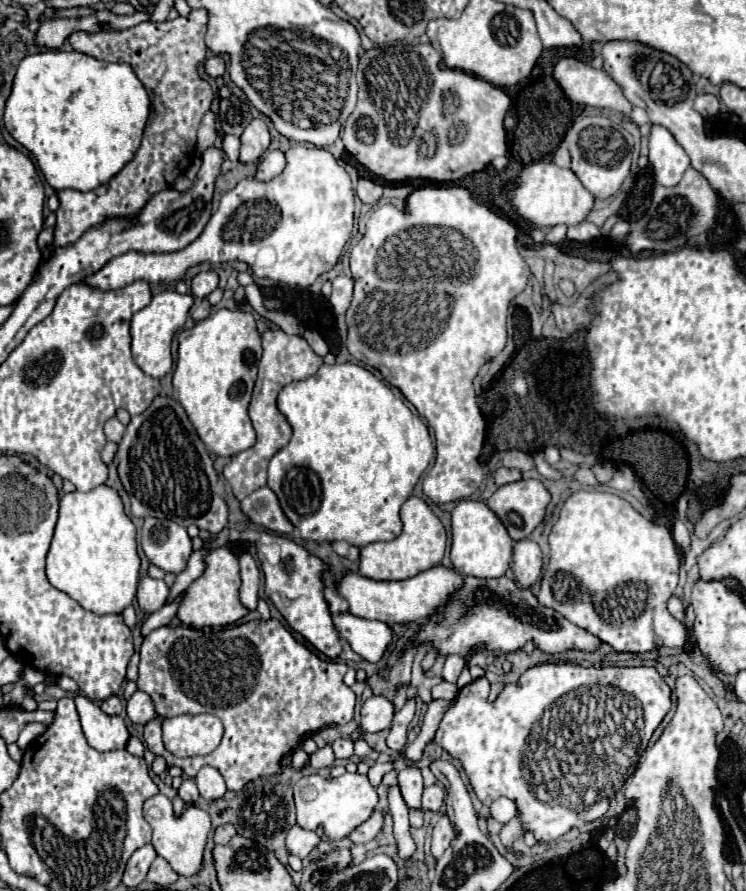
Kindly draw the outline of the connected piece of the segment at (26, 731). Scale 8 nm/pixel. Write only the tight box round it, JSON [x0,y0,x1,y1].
[17,722,47,750]

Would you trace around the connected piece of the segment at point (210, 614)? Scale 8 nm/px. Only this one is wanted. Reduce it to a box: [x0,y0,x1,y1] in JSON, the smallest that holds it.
[177,548,247,628]

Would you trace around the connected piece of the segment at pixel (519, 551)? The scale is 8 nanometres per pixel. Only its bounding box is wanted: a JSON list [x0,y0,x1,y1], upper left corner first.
[513,540,543,588]

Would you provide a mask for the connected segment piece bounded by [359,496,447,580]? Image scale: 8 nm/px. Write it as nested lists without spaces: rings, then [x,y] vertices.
[[[411,496],[401,506],[401,520],[403,520],[403,532],[395,540],[373,542],[361,548],[359,572],[363,576],[371,580],[407,580],[411,576],[417,576],[419,572],[425,572],[427,568],[441,564],[443,554],[445,554],[447,534],[441,520],[433,514],[429,504],[421,498]]]

